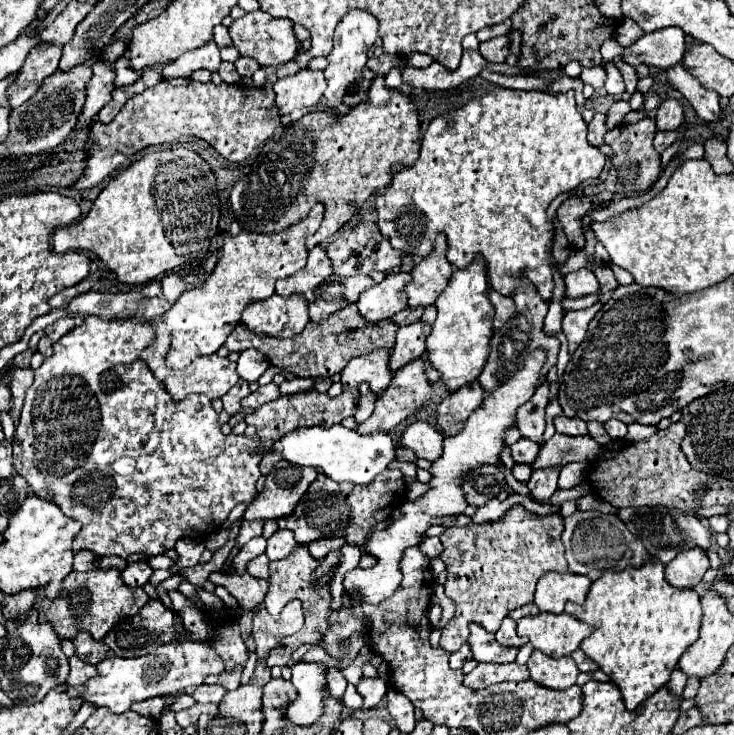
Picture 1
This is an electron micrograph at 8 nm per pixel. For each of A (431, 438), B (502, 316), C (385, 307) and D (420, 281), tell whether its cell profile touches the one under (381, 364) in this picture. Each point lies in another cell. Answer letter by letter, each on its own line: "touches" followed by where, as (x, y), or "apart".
A: apart
B: apart
C: apart
D: apart

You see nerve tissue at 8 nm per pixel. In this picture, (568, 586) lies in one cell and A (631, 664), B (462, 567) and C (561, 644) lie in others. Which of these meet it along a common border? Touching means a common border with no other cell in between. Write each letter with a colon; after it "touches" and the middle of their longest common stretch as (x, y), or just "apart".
A: touches (578, 602)
B: touches (542, 575)
C: touches (552, 611)

